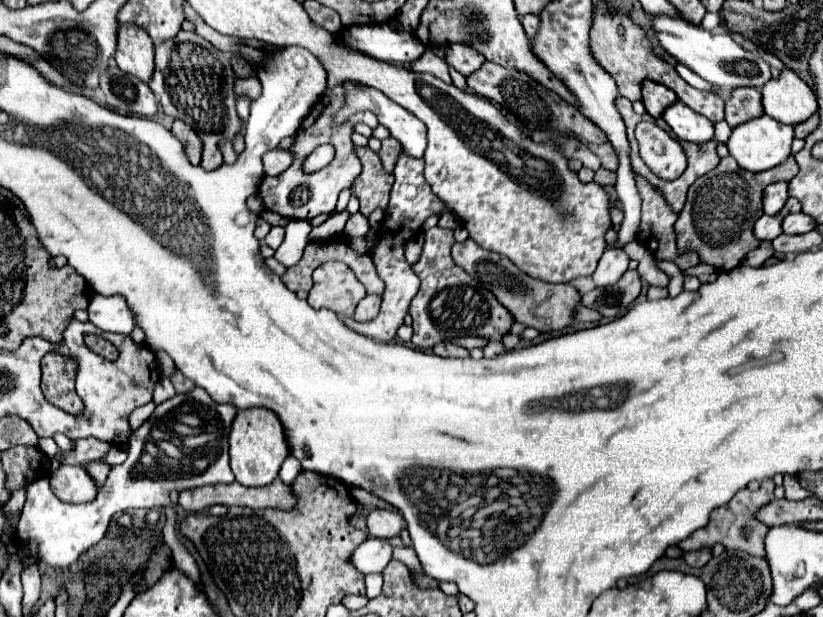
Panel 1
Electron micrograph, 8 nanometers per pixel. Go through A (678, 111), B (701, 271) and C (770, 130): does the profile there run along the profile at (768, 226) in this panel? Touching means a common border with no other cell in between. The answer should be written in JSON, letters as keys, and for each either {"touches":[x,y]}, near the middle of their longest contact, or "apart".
{"A":"apart","B":"apart","C":"apart"}

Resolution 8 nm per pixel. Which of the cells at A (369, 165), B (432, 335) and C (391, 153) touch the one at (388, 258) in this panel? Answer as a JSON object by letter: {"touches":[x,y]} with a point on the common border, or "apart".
{"A":{"touches":[390,191]},"B":{"touches":[418,289]},"C":{"touches":[396,160]}}

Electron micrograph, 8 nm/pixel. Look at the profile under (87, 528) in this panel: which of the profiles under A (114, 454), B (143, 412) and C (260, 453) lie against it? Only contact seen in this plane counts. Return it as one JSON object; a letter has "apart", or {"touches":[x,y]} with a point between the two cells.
{"A":{"touches":[124,459]},"B":{"touches":[146,419]},"C":{"touches":[228,447]}}

